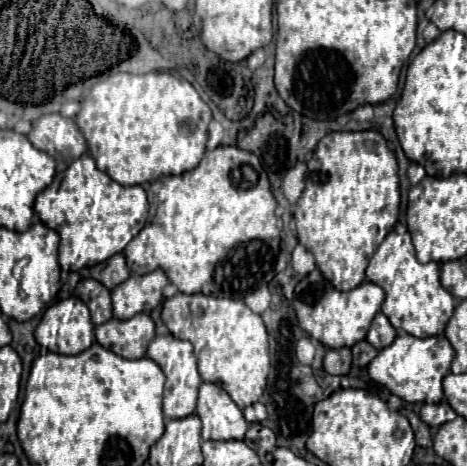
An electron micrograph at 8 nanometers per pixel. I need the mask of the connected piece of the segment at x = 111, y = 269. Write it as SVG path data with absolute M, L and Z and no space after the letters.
M114 254L112 258L108 258L106 262L102 264L96 264L92 270L90 270L92 278L102 282L108 290L112 290L114 286L118 286L120 282L124 282L128 276L130 276L130 270L126 266L126 260L124 260L124 254Z

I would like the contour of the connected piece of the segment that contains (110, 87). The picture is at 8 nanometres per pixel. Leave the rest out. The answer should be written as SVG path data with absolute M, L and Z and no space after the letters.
M126 72L110 74L110 78L92 86L76 116L76 124L88 142L90 156L96 160L98 170L110 174L112 180L124 186L154 182L160 176L182 174L198 166L206 152L210 120L210 106L200 98L196 88L172 72L148 72L136 76Z

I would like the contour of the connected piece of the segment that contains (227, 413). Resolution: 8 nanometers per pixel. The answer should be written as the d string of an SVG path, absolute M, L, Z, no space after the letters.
M212 382L200 386L196 414L202 420L204 440L242 440L248 422L224 388Z

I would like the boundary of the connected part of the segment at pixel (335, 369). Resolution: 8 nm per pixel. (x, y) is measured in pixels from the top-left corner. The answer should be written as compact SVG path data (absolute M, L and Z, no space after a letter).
M336 348L328 350L324 356L324 370L328 374L348 374L352 364L352 352L350 348Z

